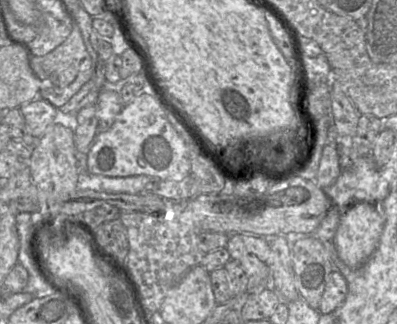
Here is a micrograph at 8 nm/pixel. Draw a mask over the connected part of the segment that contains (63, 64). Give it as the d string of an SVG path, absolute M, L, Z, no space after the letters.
M74 24L69 36L54 51L43 56L30 56L30 67L40 82L40 98L59 109L93 76L94 64L84 45L79 28Z

